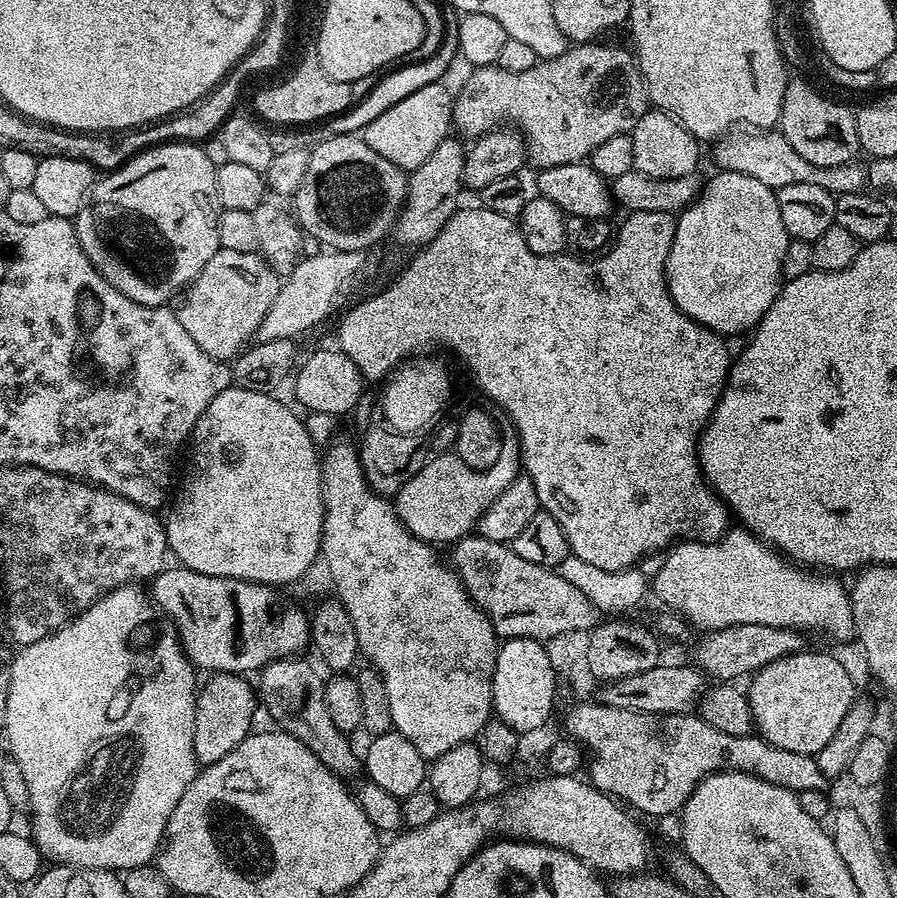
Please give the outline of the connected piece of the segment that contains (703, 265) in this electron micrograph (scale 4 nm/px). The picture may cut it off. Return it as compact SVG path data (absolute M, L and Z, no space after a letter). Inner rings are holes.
M723 170L717 171L716 174L717 176L709 184L707 181L703 185L700 195L696 197L696 202L689 204L683 212L676 216L674 242L668 248L664 277L668 283L668 293L672 303L678 306L678 310L682 310L682 314L686 314L694 322L698 322L712 332L718 332L725 338L731 338L731 336L738 335L739 332L751 333L766 314L766 310L770 310L770 306L778 298L782 287L782 254L786 254L786 246L790 237L786 226L782 226L782 214L778 211L778 198L773 188L758 182L758 178L751 177L750 174Z

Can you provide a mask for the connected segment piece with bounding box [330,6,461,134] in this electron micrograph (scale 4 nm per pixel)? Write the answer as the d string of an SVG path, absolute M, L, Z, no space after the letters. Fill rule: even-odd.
M448 6L443 9L442 15L444 18L444 38L440 41L439 46L436 47L436 52L430 54L424 60L393 67L391 71L384 74L378 83L374 84L361 100L355 101L347 112L341 112L340 115L331 117L330 125L332 124L331 131L333 133L359 133L367 124L374 122L374 118L378 118L378 114L382 114L385 110L390 110L390 106L402 102L402 98L414 94L414 90L422 90L422 86L430 86L441 79L446 66L450 64L450 60L460 51L458 46L458 22L460 21L461 13L457 9Z

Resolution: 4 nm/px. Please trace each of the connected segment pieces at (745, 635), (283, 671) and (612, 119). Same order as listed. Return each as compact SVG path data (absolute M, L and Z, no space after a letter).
M743 624L737 628L718 628L709 631L705 636L708 637L696 648L694 664L701 673L709 677L717 676L715 679L720 682L736 682L739 681L739 676L751 677L770 662L786 658L795 652L803 652L806 648L805 633L795 628Z
M289 658L286 660L275 660L267 664L258 673L258 700L266 711L272 715L272 720L281 732L288 732L298 742L302 742L308 749L321 760L324 765L337 776L349 778L348 776L361 775L362 760L352 749L352 744L345 733L334 726L330 719L330 710L326 710L326 698L324 697L325 681L307 664L304 658Z
M580 42L575 46L569 47L566 52L562 53L556 59L541 59L534 66L530 66L530 70L522 70L522 74L510 74L510 70L502 70L495 66L487 68L478 68L470 74L470 80L466 86L462 87L460 92L454 96L452 101L452 122L455 131L461 137L475 138L484 135L485 132L491 132L499 129L501 126L508 125L519 131L524 137L526 145L526 156L529 161L536 163L537 169L549 168L550 166L562 166L563 164L578 164L587 161L591 157L592 151L598 146L602 146L602 142L608 141L615 136L627 136L633 130L634 126L638 126L638 118L642 118L642 114L650 111L650 101L648 98L648 90L644 86L644 78L640 74L638 61L631 51L628 52L624 48L615 48L612 44L600 44L601 42Z

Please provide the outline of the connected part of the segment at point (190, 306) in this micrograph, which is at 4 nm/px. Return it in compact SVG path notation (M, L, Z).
M220 247L192 283L179 293L174 311L186 334L198 342L210 359L231 362L259 333L262 318L266 318L266 310L274 306L281 283L277 270L259 251L243 252Z

